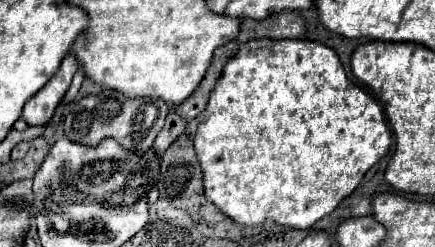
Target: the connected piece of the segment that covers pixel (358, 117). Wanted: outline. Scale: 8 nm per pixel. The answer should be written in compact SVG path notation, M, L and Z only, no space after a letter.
M251 40L225 64L195 134L195 152L203 170L203 190L225 216L241 226L273 220L279 226L311 228L347 198L363 174L391 146L381 106L345 74L337 54L313 40Z

